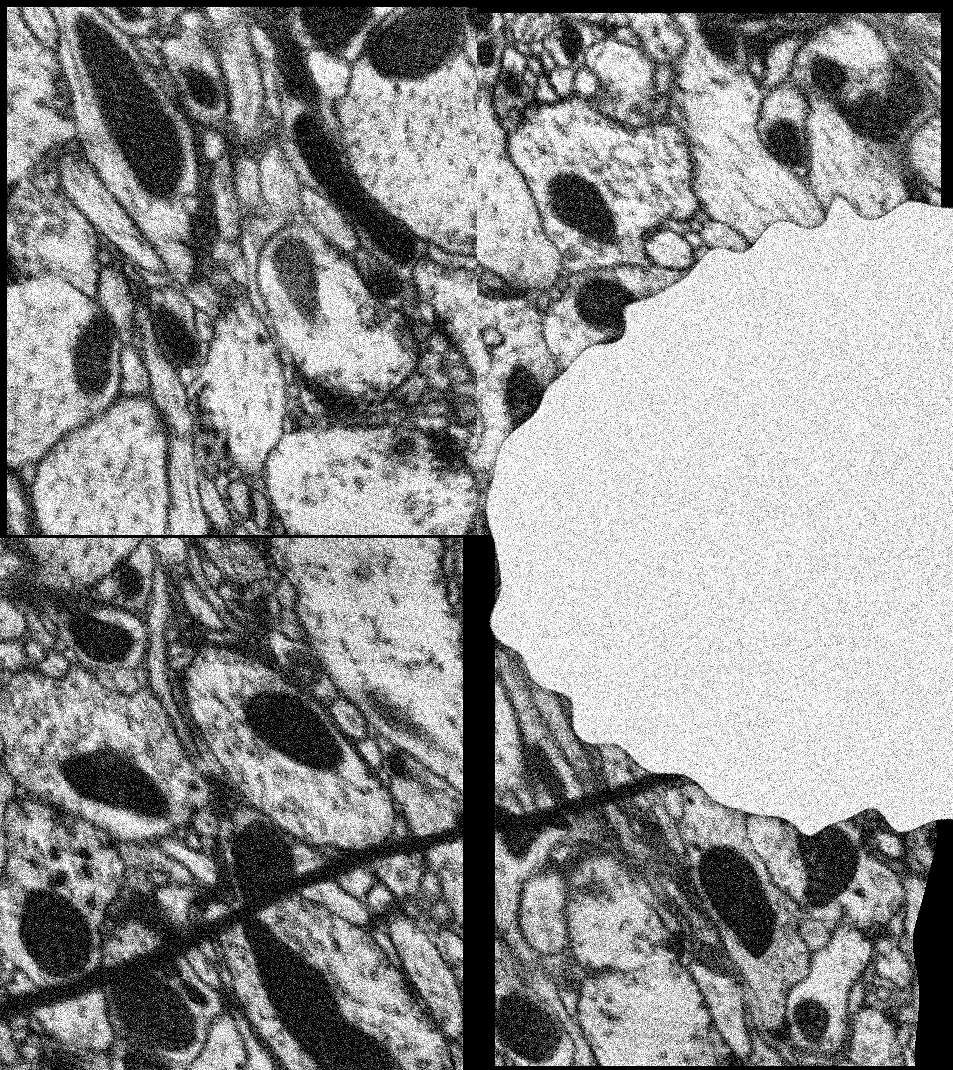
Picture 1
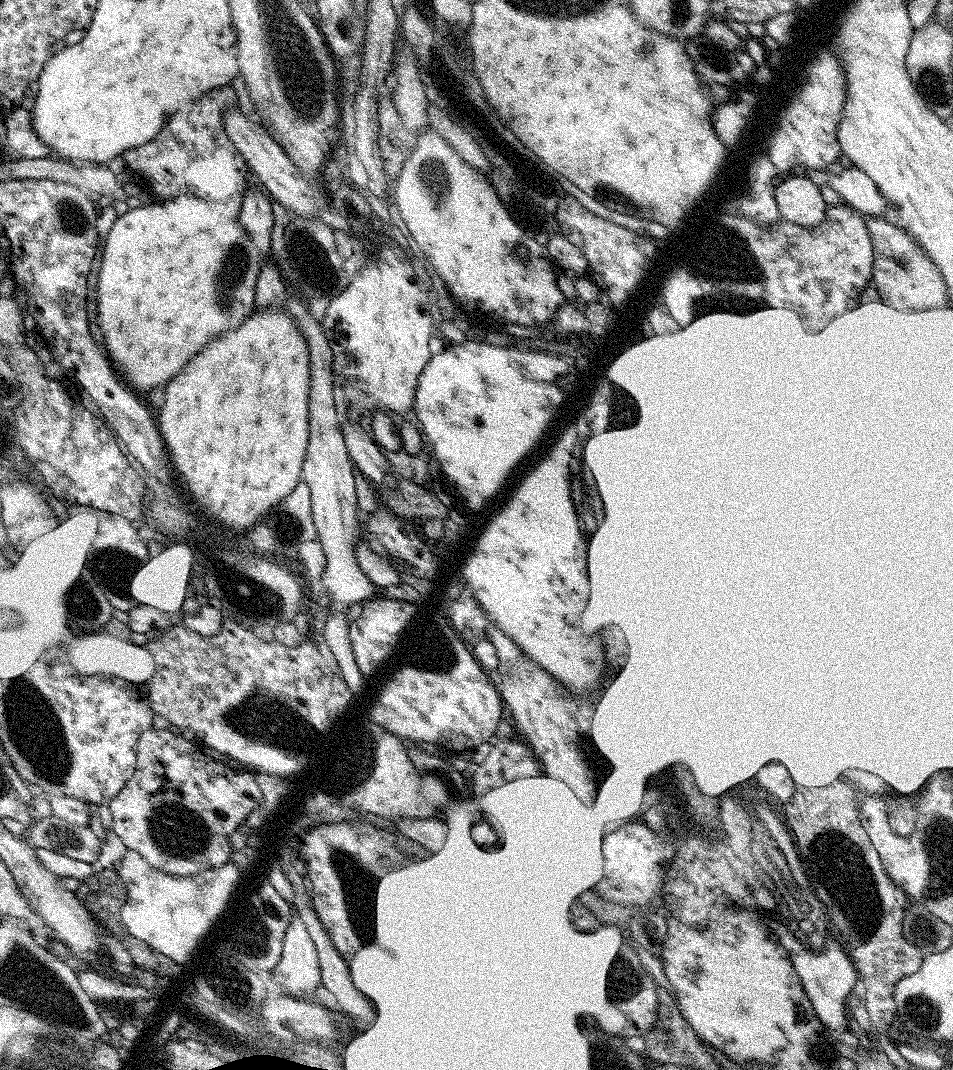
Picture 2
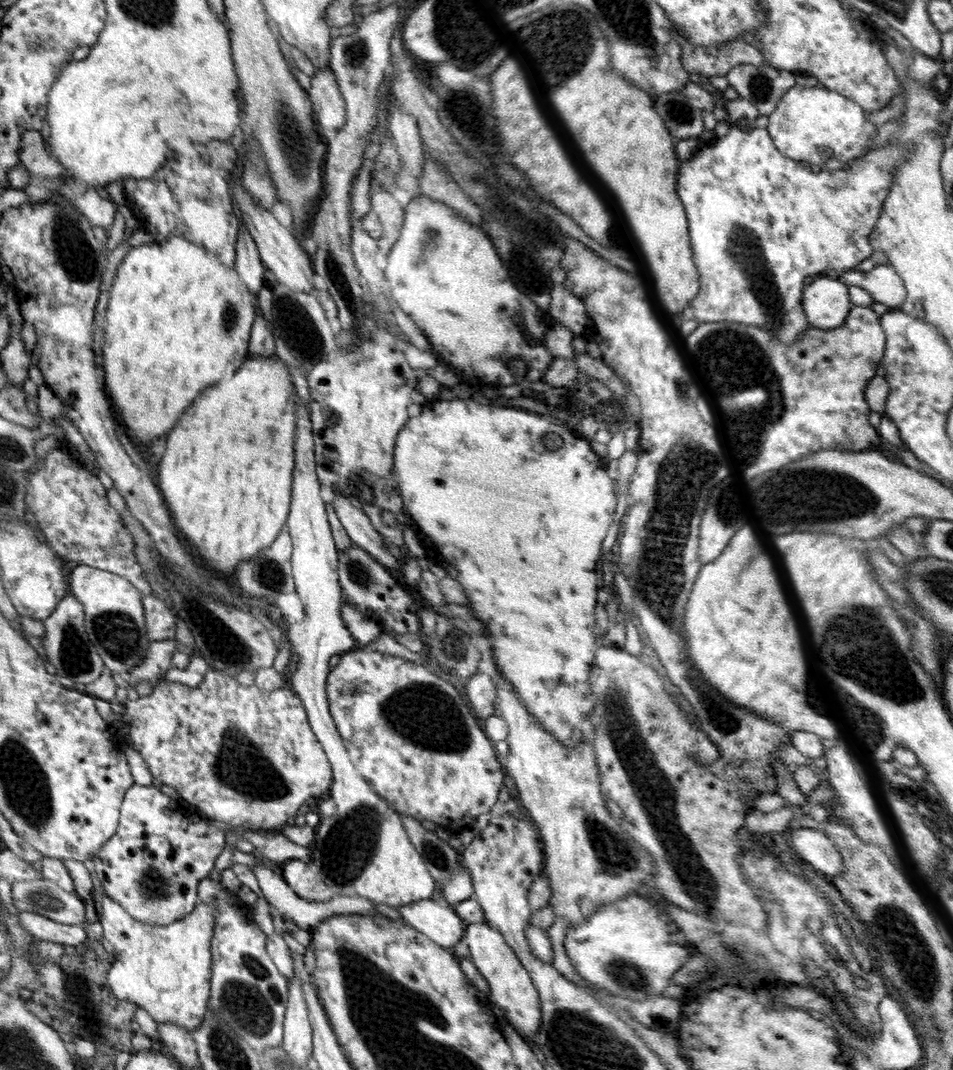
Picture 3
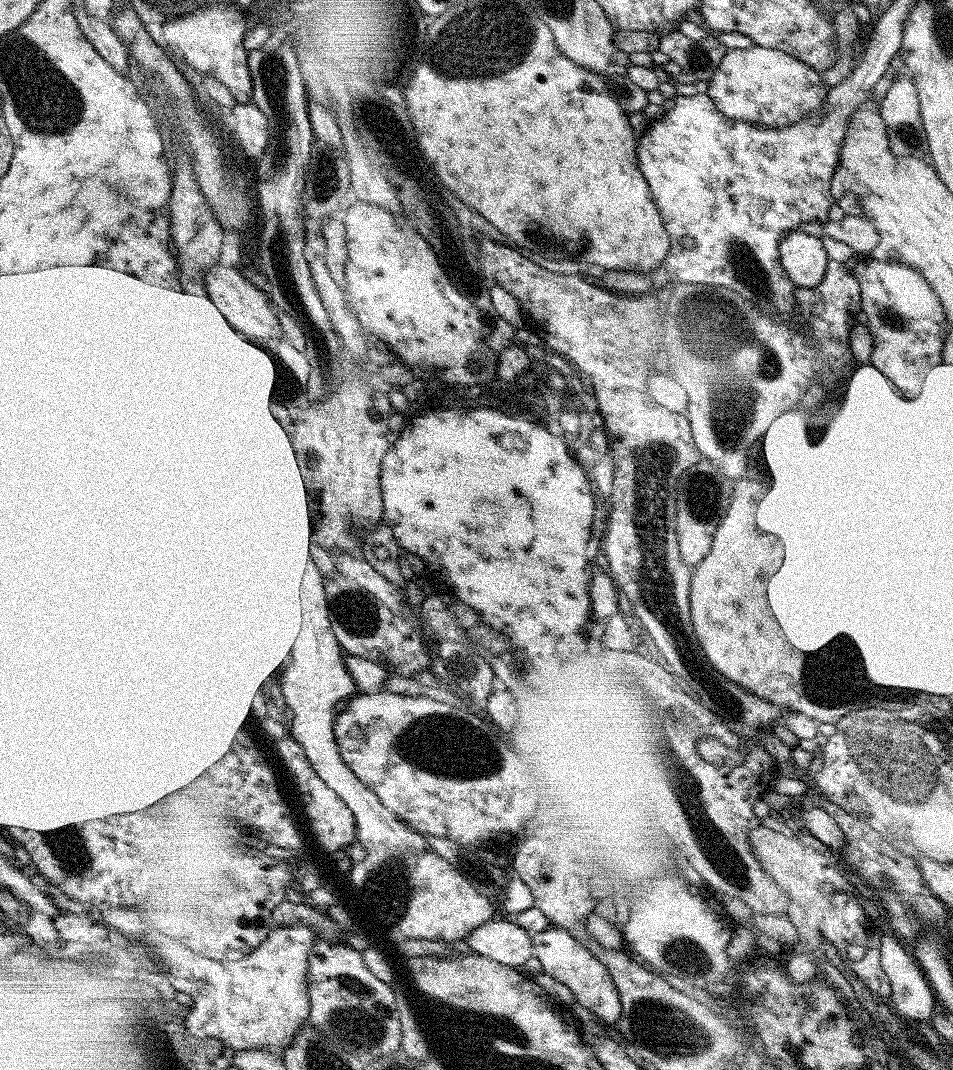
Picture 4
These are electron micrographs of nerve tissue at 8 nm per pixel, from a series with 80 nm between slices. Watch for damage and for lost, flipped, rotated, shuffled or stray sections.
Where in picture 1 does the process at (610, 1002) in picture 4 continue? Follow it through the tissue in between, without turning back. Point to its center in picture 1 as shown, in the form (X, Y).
(434, 982)

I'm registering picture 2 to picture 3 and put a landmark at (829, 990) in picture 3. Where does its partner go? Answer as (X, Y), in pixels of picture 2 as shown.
(778, 913)

